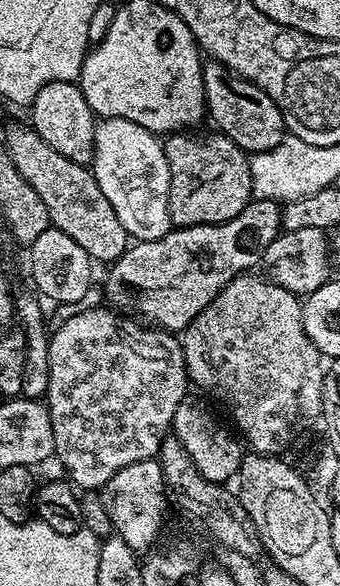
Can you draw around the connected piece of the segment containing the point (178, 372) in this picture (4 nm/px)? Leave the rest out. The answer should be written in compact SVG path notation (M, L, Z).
M109 306L89 308L81 314L75 314L74 317L60 321L56 327L58 328L54 327L52 329L49 338L51 370L49 371L49 390L47 393L51 430L55 434L55 446L53 447L55 460L56 463L59 462L65 467L66 474L64 473L64 475L78 489L100 490L116 472L123 470L123 466L131 466L135 462L154 459L160 453L161 443L164 442L166 436L170 435L176 407L179 406L181 400L186 399L187 392L185 392L185 387L188 389L191 384L190 378L185 372L185 359L183 358L181 341L174 333L167 332L164 328L146 326L128 315L118 314Z

